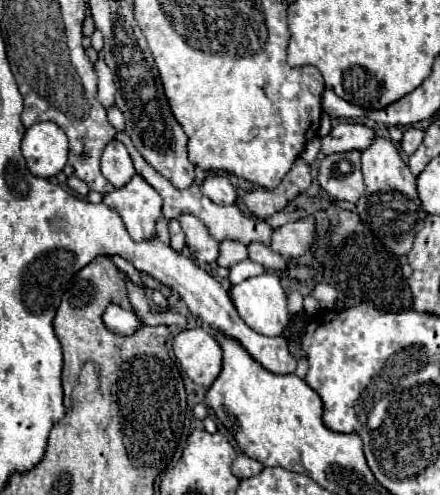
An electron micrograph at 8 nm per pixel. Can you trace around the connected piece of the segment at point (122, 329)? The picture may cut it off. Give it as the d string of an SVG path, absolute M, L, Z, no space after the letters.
M110 304L102 314L104 326L118 336L132 336L138 328L144 326L144 320L136 314L134 308L120 308L120 304Z

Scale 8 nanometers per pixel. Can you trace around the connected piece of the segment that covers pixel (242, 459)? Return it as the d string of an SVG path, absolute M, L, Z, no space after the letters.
M240 454L236 460L234 460L234 464L232 464L232 472L234 472L234 476L236 478L252 478L252 476L256 476L256 474L260 474L262 472L262 464L258 462L258 460L252 460L252 458L248 458L246 454Z

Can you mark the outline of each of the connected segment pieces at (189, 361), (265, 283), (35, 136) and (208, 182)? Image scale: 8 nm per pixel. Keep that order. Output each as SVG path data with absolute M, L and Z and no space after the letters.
M188 328L176 334L172 352L184 374L204 388L216 380L222 368L222 348L204 328Z
M260 274L254 278L246 278L240 284L234 284L230 288L230 298L240 314L240 318L258 334L264 336L280 336L282 330L286 328L290 314L286 306L286 292L280 286L280 278L276 274Z
M38 122L24 134L22 156L34 176L52 178L68 160L66 134L54 122Z
M210 174L200 186L202 192L216 204L236 204L238 194L224 174Z

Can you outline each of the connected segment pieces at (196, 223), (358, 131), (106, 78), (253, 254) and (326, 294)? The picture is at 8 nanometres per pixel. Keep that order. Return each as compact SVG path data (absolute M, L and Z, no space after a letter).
M178 216L182 230L186 234L186 246L190 256L198 264L210 264L218 258L218 242L210 236L208 228L196 216Z
M342 122L330 130L326 138L322 138L322 152L350 152L350 150L366 150L374 142L374 130L364 124Z
M104 60L96 62L98 74L98 100L110 108L114 104L114 76L110 76L110 68L106 68Z
M252 242L252 244L248 246L248 254L250 254L250 258L252 258L254 262L258 262L258 264L262 264L262 266L266 266L266 268L282 270L282 268L288 266L288 260L286 260L286 258L270 252L268 246L258 244L258 242Z
M318 282L318 284L314 286L314 290L312 290L312 296L320 302L322 308L329 310L332 309L332 306L335 306L340 293L330 284L326 284L326 282Z

